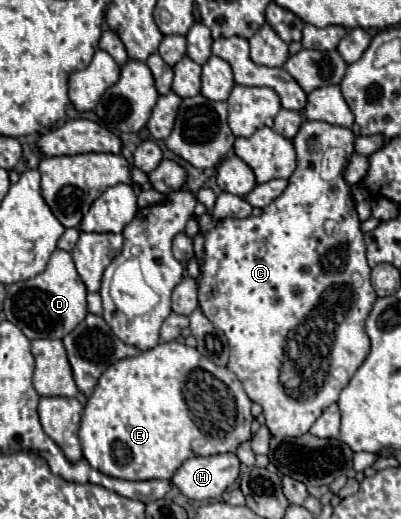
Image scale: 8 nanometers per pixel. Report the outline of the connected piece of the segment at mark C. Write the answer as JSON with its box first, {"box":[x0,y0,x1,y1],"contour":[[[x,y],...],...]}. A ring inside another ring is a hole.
{"box":[196,121,376,437],"contour":[[[324,121],[302,123],[294,137],[298,167],[290,175],[284,193],[266,205],[260,217],[220,219],[204,235],[204,267],[196,279],[200,309],[214,327],[224,331],[230,345],[228,369],[236,373],[250,401],[262,407],[266,427],[274,437],[298,437],[308,433],[318,415],[322,415],[330,403],[338,401],[340,391],[370,351],[364,321],[376,301],[376,293],[370,285],[370,267],[366,263],[360,219],[354,211],[354,199],[344,179],[324,181],[320,177],[322,155],[332,147],[344,147],[346,153],[354,153],[354,133],[346,127]],[[326,219],[340,223],[338,235],[330,237],[324,233],[322,225]],[[332,291],[350,291],[350,297],[336,301],[324,299]]]}

